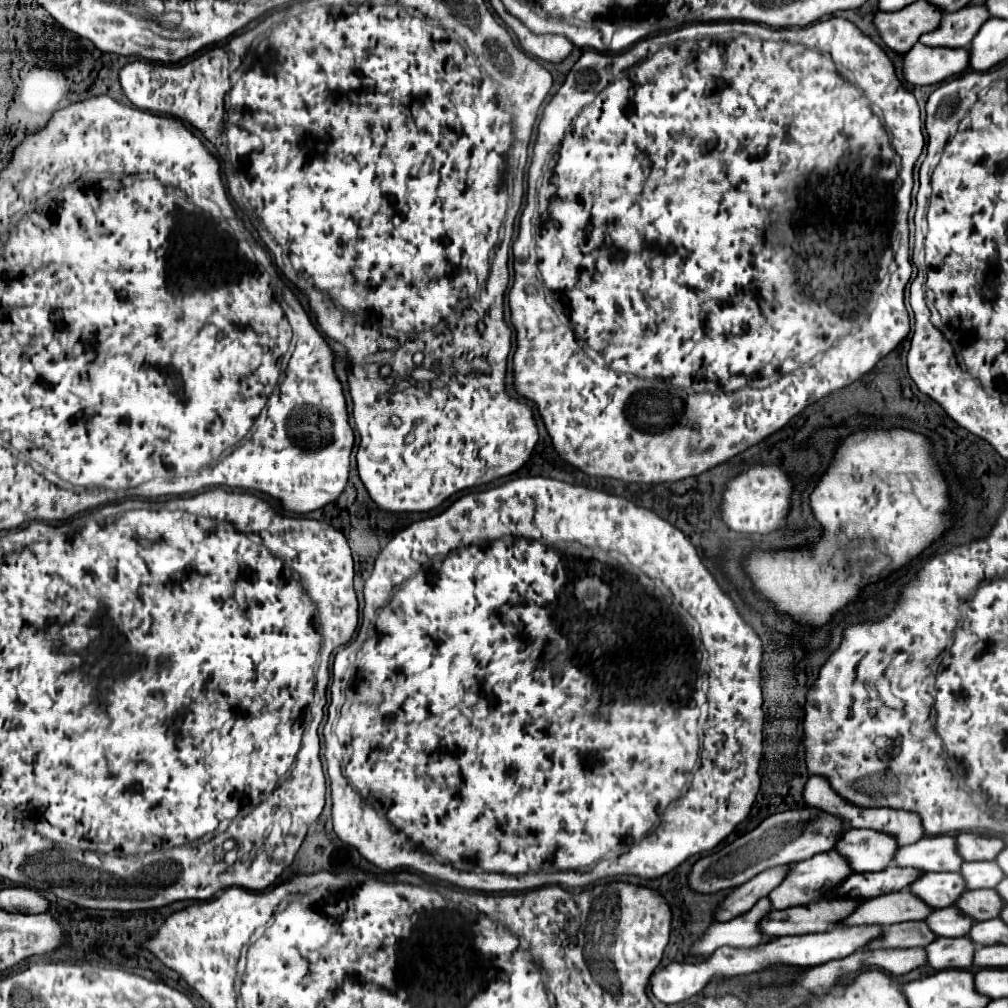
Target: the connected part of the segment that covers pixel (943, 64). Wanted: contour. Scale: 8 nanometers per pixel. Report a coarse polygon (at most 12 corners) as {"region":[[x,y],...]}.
{"region":[[916,43],[904,57],[910,85],[936,85],[966,69],[966,49]]}

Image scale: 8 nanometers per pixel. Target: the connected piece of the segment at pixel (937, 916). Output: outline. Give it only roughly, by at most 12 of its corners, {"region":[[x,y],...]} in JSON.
{"region":[[934,909],[928,927],[938,937],[964,937],[970,921],[958,909]]}

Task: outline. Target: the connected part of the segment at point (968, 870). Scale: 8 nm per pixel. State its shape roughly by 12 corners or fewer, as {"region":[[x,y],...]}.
{"region":[[994,861],[962,865],[968,889],[994,889],[1004,873]]}

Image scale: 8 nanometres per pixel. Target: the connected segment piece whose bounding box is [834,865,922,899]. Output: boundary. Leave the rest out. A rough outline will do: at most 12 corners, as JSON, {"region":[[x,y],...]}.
{"region":[[918,869],[850,875],[834,895],[870,899],[906,889]]}

